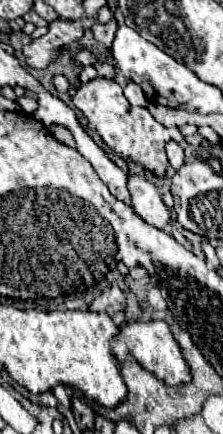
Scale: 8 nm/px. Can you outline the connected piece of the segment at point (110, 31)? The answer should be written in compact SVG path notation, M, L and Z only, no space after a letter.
M112 18L108 24L94 24L92 26L92 32L94 32L94 38L104 46L104 48L110 48L112 40L114 40L114 32L116 32L116 18Z

